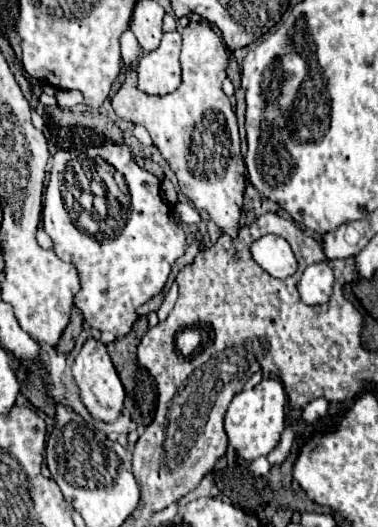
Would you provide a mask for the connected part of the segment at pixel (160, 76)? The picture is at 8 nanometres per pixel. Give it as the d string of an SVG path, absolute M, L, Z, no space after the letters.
M171 31L165 33L161 45L145 53L137 63L137 87L147 95L167 95L175 91L181 83L181 67L179 67L179 49L181 49L181 33Z

